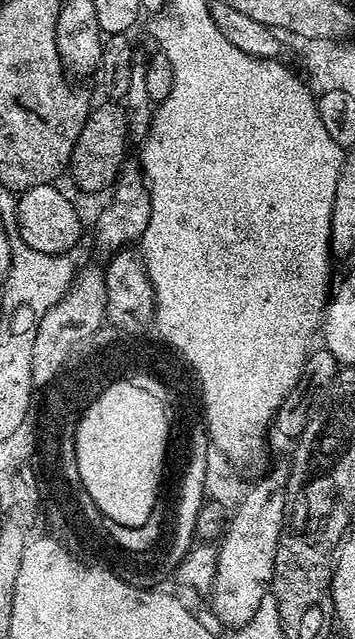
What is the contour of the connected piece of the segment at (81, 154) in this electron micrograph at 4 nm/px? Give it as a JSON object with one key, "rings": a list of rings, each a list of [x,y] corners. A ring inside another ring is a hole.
{"rings":[[[107,101],[91,108],[86,117],[86,125],[82,125],[82,133],[78,133],[78,142],[74,144],[74,153],[70,164],[70,176],[84,191],[107,192],[120,176],[120,172],[126,166],[128,158],[128,143],[130,136],[128,131],[128,114],[119,102]]]}

